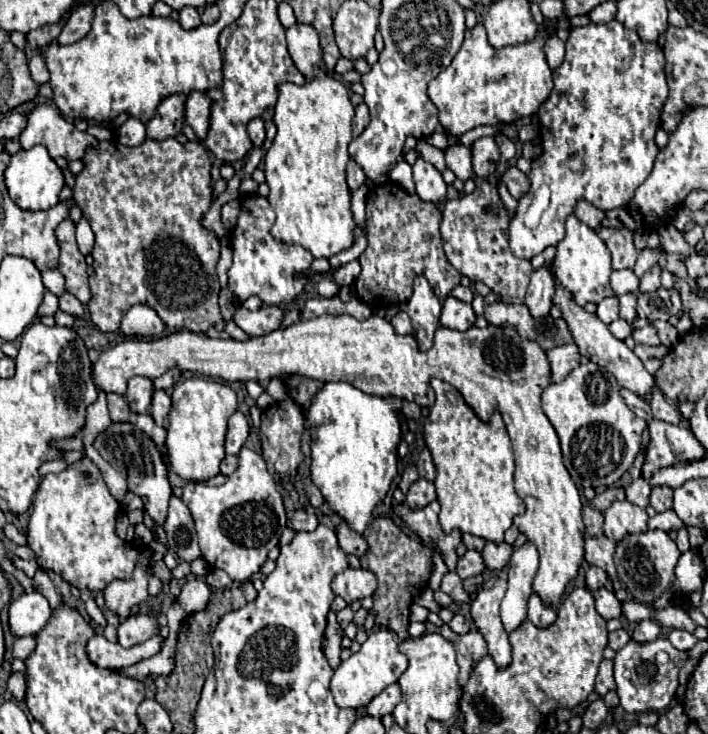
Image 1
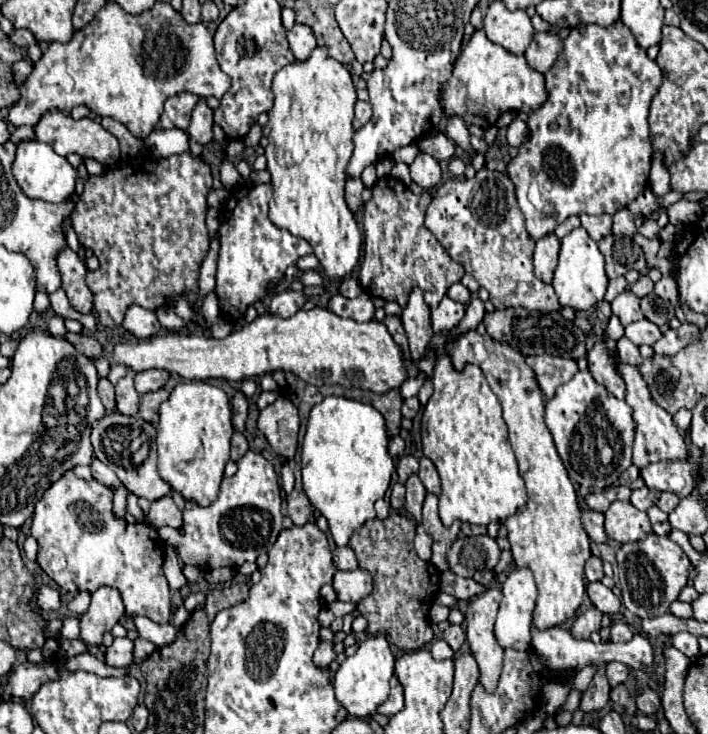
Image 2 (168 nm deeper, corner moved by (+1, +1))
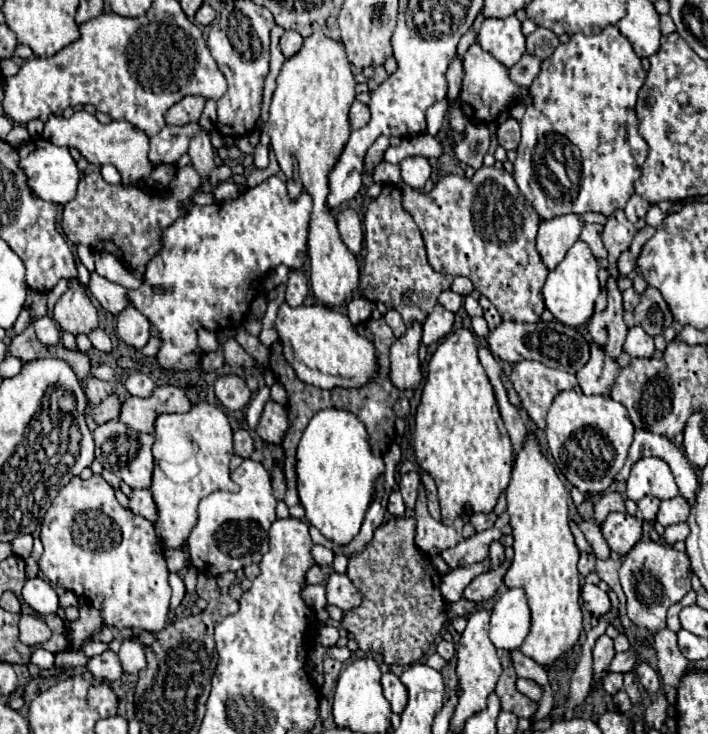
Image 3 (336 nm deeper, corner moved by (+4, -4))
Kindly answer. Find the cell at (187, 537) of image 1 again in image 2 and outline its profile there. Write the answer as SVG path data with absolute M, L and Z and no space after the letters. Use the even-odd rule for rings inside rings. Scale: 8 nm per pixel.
M165 495L163 499L157 499L155 503L151 503L149 509L149 521L155 527L173 527L173 529L181 529L183 527L183 517L181 517L181 509L173 503L171 495Z

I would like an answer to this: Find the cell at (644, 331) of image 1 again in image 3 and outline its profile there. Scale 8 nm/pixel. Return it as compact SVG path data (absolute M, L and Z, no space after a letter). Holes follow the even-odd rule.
M632 326L628 330L628 338L624 342L624 352L632 358L652 358L654 340L640 326Z

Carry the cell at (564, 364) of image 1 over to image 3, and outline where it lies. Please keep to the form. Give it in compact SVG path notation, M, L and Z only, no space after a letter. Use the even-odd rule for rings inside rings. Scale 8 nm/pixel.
M534 360L516 362L512 366L510 380L520 396L524 410L538 430L546 428L546 414L556 394L562 390L572 390L578 384L574 374L548 368Z

